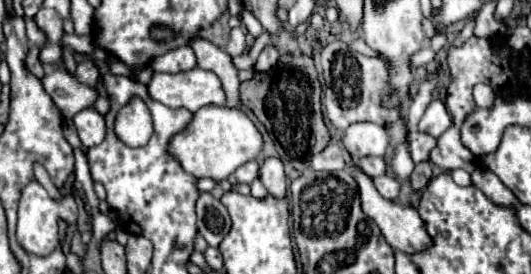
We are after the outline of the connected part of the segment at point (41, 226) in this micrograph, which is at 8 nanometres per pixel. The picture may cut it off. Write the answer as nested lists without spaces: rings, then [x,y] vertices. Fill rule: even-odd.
[[[35,181],[29,183],[21,191],[21,199],[19,199],[17,241],[21,241],[21,247],[25,251],[33,251],[39,257],[47,257],[49,253],[53,253],[53,249],[59,243],[59,237],[57,237],[57,219],[67,219],[67,223],[71,223],[73,219],[77,219],[75,199],[73,197],[65,197],[61,203],[53,201],[39,183],[35,183]]]

